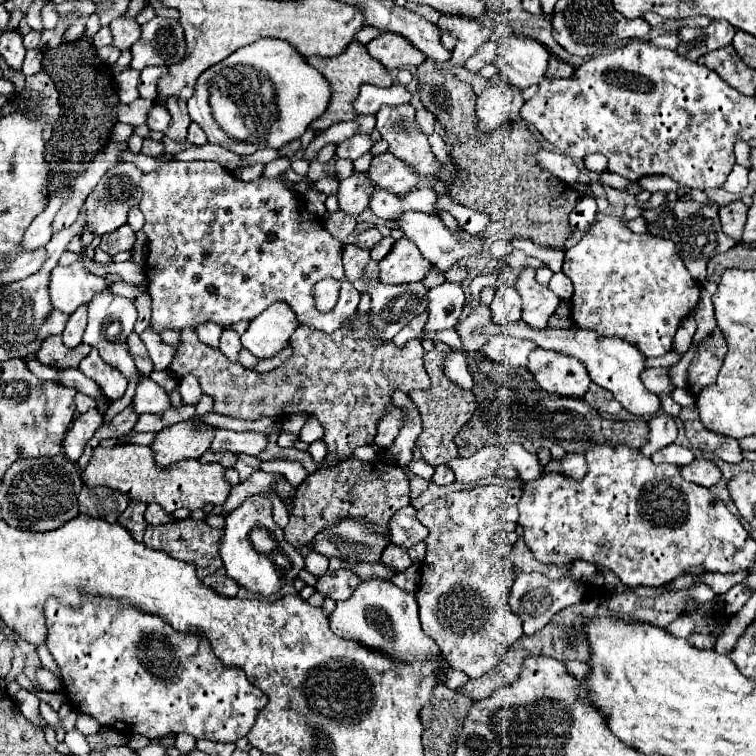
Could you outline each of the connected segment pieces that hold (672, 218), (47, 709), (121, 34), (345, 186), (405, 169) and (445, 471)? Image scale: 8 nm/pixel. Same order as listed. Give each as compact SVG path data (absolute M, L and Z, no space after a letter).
M666 201L664 205L656 209L644 209L642 217L646 219L648 233L654 237L670 239L678 247L678 255L684 261L690 275L702 285L706 281L706 265L708 261L718 255L726 253L736 245L734 239L730 239L722 227L718 217L718 205L702 205L696 201Z
M40 702L40 713L47 723L55 730L56 738L58 740L58 732L65 732L62 724L60 723L58 714L51 706L45 702Z
M118 17L110 23L112 29L112 47L118 51L128 51L138 39L140 39L140 25L136 19L126 19Z
M354 173L348 179L342 179L340 189L338 189L340 211L348 217L358 217L368 207L368 199L372 191L370 185L374 183L370 181L366 173L360 173L360 175Z
M392 153L376 155L372 159L372 165L370 165L368 173L370 173L372 181L378 187L388 189L394 195L408 193L418 183L418 179L420 179L420 175L414 173L414 169L410 169L408 165L404 165Z
M438 465L432 481L436 485L450 485L450 483L454 483L454 471L448 465Z

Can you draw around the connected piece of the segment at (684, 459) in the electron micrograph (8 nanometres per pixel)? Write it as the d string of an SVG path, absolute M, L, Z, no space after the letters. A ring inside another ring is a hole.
M672 443L672 445L666 445L664 449L656 451L652 455L652 461L654 463L676 463L682 467L682 465L690 465L694 461L694 453L682 445Z

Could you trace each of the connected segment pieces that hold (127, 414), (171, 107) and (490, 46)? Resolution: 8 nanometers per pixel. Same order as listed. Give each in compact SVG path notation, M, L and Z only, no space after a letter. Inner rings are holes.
M126 407L126 409L124 409L122 413L118 413L118 415L116 415L116 417L114 417L110 423L106 423L106 425L102 423L102 425L96 429L96 433L92 435L92 439L86 443L82 457L78 459L80 469L84 469L86 461L90 459L90 453L96 449L96 445L98 445L102 439L106 439L106 437L120 439L120 437L128 435L128 433L134 429L136 421L138 421L138 415L134 413L134 409L132 409L132 407Z
M170 97L166 101L166 109L168 109L170 117L172 117L170 127L166 131L166 137L170 137L176 143L186 141L186 131L188 131L188 125L192 123L192 119L188 115L188 109L186 109L186 101L180 101L176 97Z
M486 41L482 47L478 47L478 51L464 63L464 67L468 69L468 71L472 71L472 73L476 73L476 71L480 71L484 65L488 65L488 63L492 63L494 61L494 57L496 57L496 43L494 41Z

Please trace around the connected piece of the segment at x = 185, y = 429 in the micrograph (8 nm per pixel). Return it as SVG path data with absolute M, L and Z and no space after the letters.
M182 421L156 433L150 447L154 451L156 465L160 469L168 469L184 459L202 457L210 449L212 437L214 429L210 429L208 425L198 425L196 431L196 425Z

